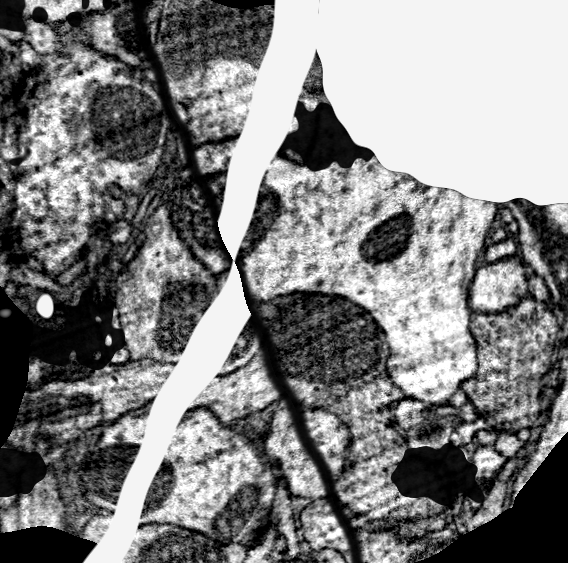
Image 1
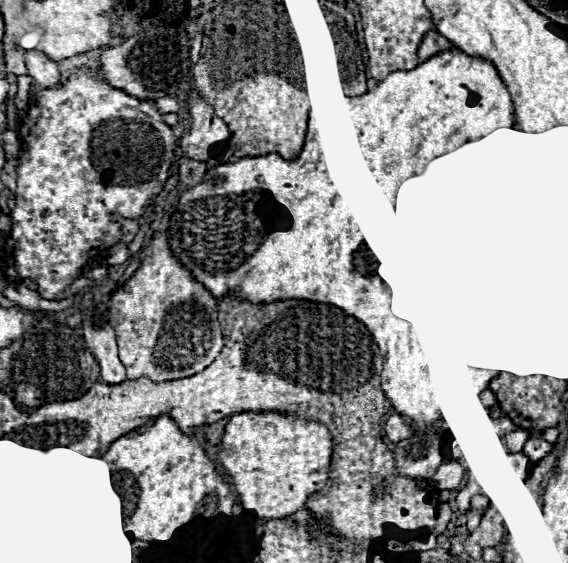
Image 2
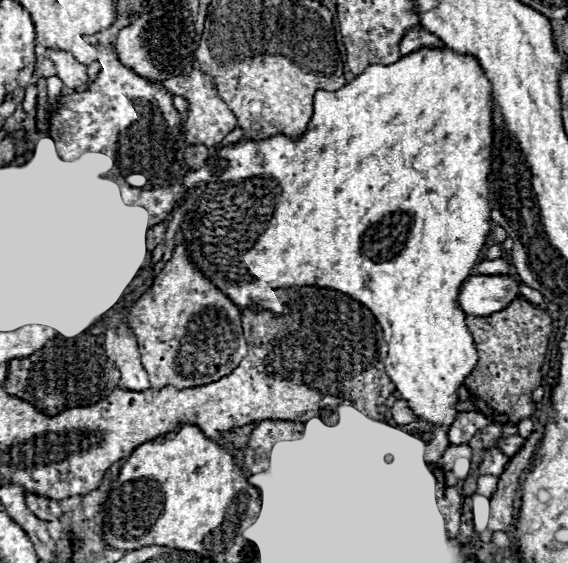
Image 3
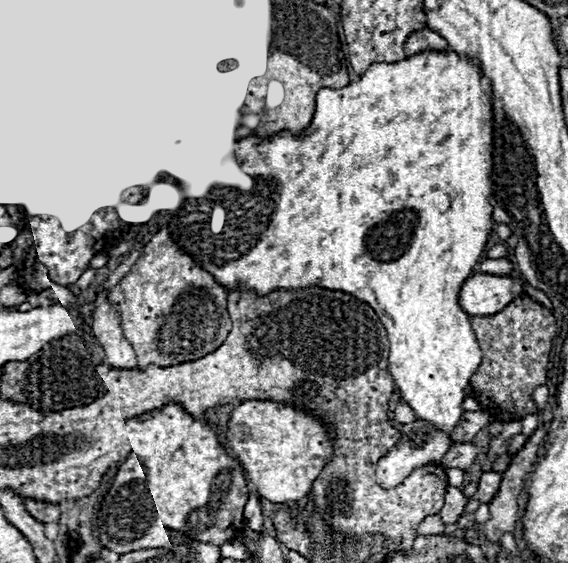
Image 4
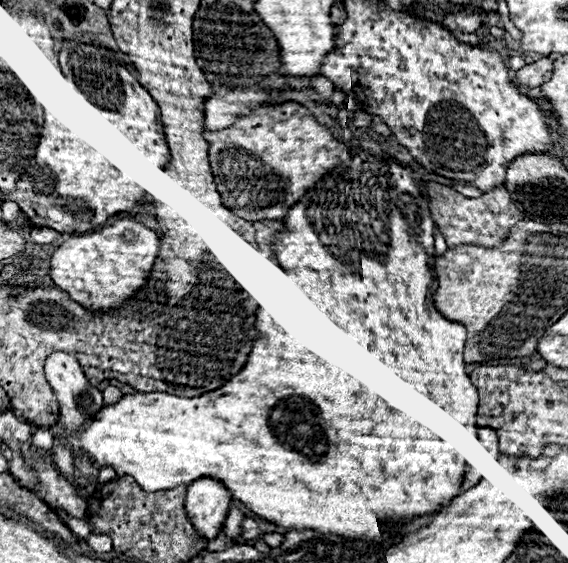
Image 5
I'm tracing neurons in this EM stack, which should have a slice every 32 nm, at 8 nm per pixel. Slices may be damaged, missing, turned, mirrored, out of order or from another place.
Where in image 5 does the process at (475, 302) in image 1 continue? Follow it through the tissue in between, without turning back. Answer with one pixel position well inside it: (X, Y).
(206, 501)

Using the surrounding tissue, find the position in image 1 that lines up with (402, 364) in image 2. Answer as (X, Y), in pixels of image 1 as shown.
(409, 351)

